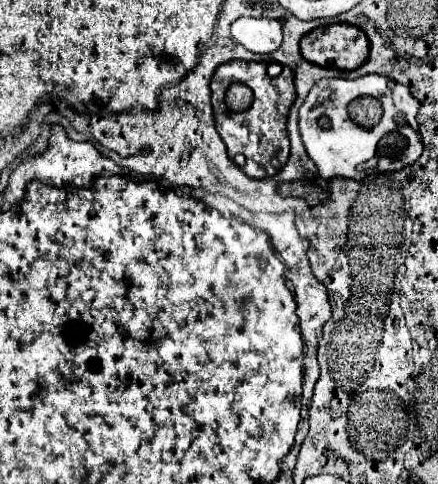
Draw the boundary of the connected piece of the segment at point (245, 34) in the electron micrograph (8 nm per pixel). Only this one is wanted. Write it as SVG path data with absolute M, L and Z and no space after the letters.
M239 18L231 24L235 42L245 46L249 52L269 54L281 46L281 24L269 18Z

